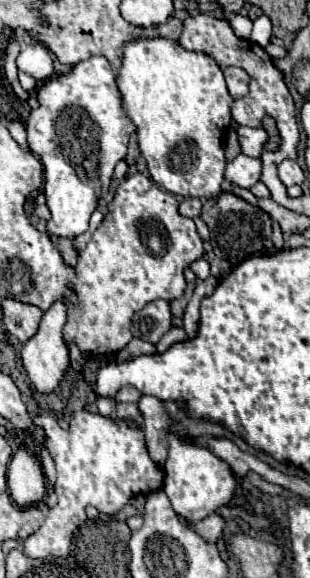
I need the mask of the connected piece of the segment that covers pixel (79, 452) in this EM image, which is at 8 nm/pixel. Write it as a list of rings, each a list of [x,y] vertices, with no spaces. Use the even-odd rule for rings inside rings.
[[[117,404],[117,420],[103,418],[91,412],[79,412],[73,416],[69,430],[59,428],[53,416],[39,414],[35,424],[45,430],[43,446],[49,450],[57,470],[57,508],[51,508],[41,530],[25,538],[23,554],[27,558],[67,558],[73,532],[85,522],[85,508],[91,504],[105,514],[117,514],[133,496],[141,492],[153,492],[163,486],[163,472],[153,464],[147,454],[141,416],[135,404]],[[135,422],[137,428],[131,426]],[[65,456],[65,458],[59,458]]]

